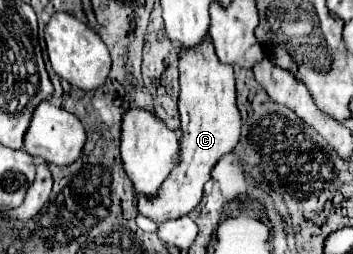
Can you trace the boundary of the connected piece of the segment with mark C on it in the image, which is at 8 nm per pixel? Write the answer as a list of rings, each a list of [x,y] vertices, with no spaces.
[[[210,37],[198,53],[182,51],[180,59],[180,119],[182,119],[182,157],[170,171],[156,197],[138,197],[138,213],[164,223],[188,215],[202,199],[202,189],[210,179],[212,167],[228,155],[240,137],[240,113],[236,109],[236,89],[232,65],[222,65],[214,53]]]

